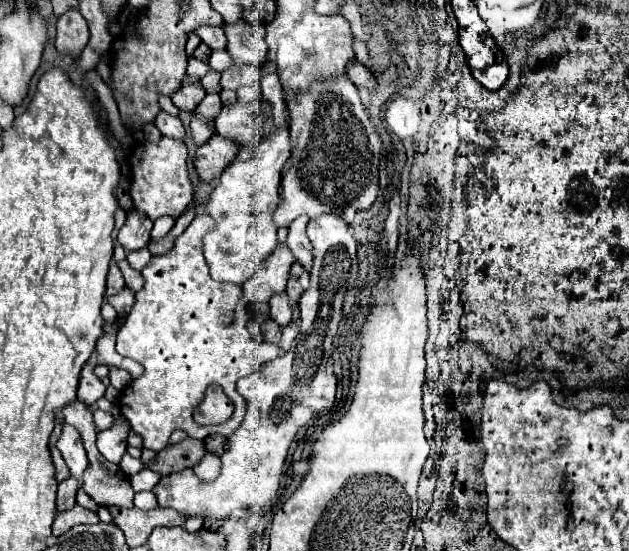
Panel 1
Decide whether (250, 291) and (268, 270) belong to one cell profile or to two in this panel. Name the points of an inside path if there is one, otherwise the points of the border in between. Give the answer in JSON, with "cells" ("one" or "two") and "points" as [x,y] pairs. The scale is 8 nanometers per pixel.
{"cells":"one","points":[[260,279]]}

